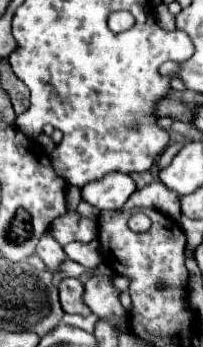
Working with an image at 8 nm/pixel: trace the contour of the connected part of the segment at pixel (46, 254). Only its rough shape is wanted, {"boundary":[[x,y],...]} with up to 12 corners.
{"boundary":[[47,231],[37,255],[55,271],[65,259],[63,247]]}

